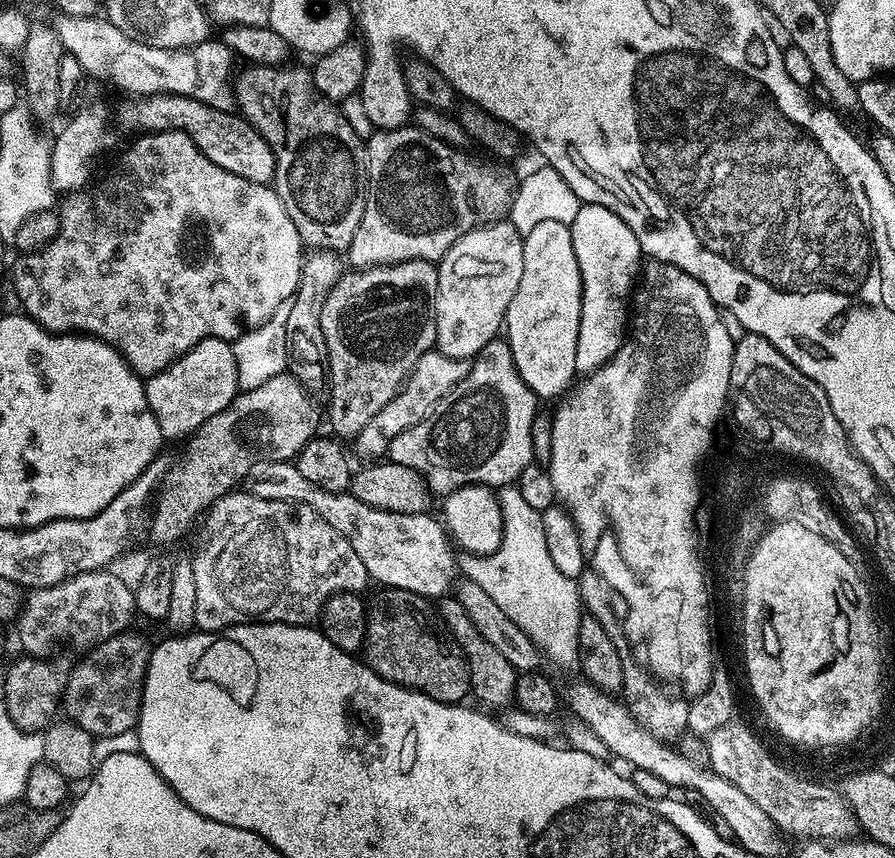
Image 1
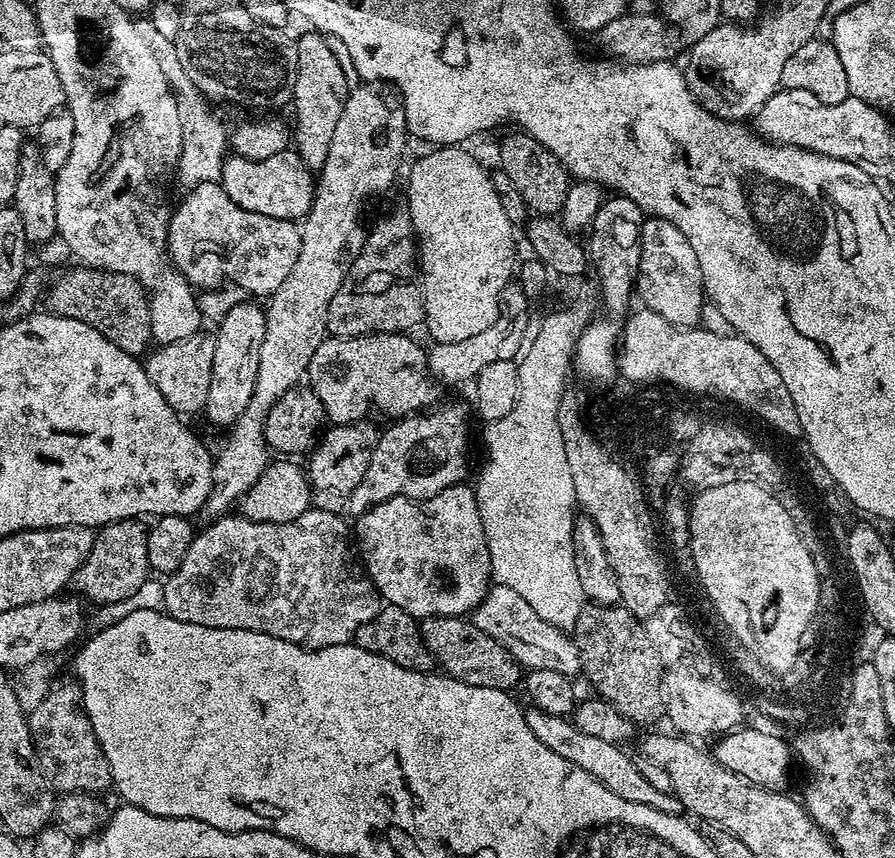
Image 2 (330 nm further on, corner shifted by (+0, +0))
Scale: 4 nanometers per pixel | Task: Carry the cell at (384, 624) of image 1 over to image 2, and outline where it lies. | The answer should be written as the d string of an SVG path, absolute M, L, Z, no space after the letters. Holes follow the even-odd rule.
M426 616L419 621L418 629L426 650L432 655L439 671L458 682L466 682L479 688L512 690L522 680L520 663L498 642L473 624L471 619L458 616Z

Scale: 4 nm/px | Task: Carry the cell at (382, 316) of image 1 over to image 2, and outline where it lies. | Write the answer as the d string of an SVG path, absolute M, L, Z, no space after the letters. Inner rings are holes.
M338 424L319 437L318 443L307 457L308 483L312 486L315 507L324 512L343 513L348 507L348 496L354 494L358 482L366 474L372 447L378 439L378 428L372 424Z

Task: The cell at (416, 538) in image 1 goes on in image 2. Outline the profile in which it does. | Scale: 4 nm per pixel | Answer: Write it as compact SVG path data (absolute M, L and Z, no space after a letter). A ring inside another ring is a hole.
M493 583L479 604L475 605L470 619L478 626L478 630L482 630L482 634L502 645L520 663L521 669L558 670L569 678L580 672L578 650L571 635L565 629L538 618L530 602L526 602L518 590L510 590L510 586Z

